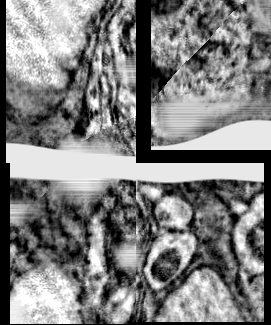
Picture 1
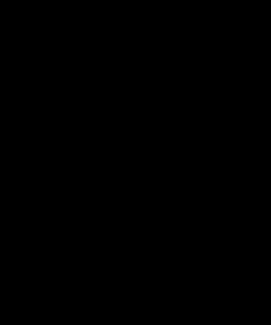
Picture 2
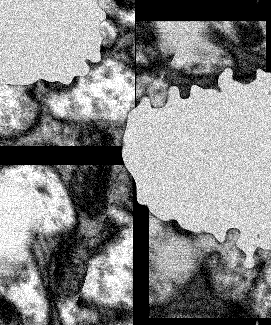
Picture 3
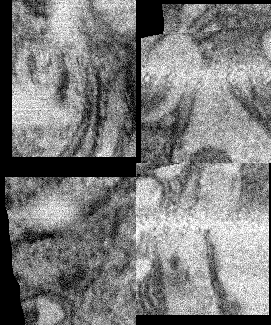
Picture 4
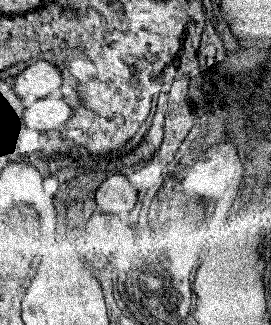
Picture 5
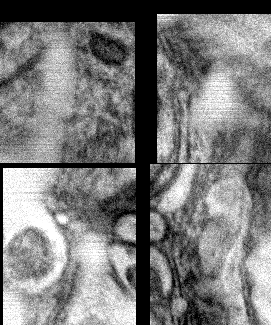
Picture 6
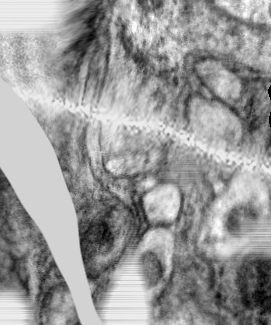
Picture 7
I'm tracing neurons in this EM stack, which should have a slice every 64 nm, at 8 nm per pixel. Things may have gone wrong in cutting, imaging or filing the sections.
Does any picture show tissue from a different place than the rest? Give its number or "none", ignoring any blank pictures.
3

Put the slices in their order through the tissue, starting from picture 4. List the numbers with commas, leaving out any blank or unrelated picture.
4, 6, 5, 1, 7

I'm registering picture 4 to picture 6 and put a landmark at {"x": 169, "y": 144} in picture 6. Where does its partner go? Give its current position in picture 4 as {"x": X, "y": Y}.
{"x": 77, "y": 115}

